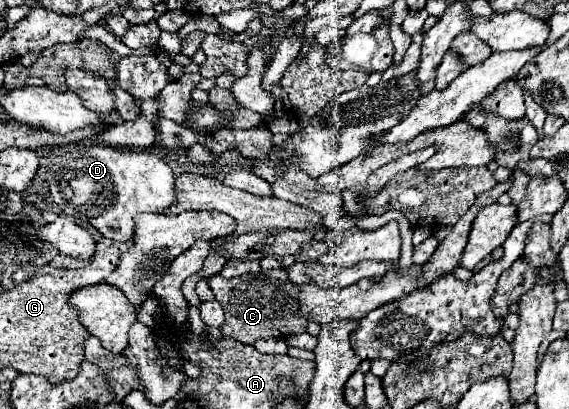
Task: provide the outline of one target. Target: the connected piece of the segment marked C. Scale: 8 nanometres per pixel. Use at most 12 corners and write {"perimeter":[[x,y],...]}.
{"perimeter":[[286,269],[208,279],[220,331],[242,343],[304,333]]}

